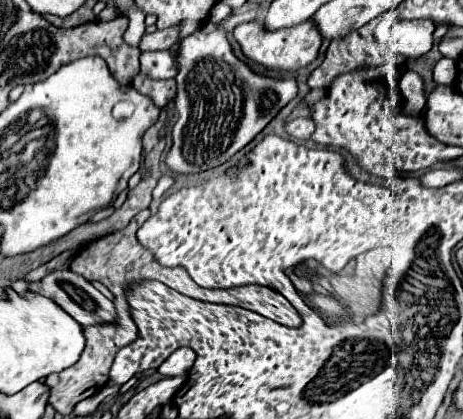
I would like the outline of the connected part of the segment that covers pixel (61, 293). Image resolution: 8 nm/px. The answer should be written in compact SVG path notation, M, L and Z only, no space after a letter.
M70 269L52 271L44 279L40 279L38 283L32 283L30 289L36 291L36 293L54 297L62 305L62 309L66 309L66 313L70 313L74 319L78 319L78 323L82 327L106 325L106 323L114 323L116 321L116 307L114 307L114 303L108 297L104 297L90 281L86 281L86 277L80 277L78 273L72 273Z

